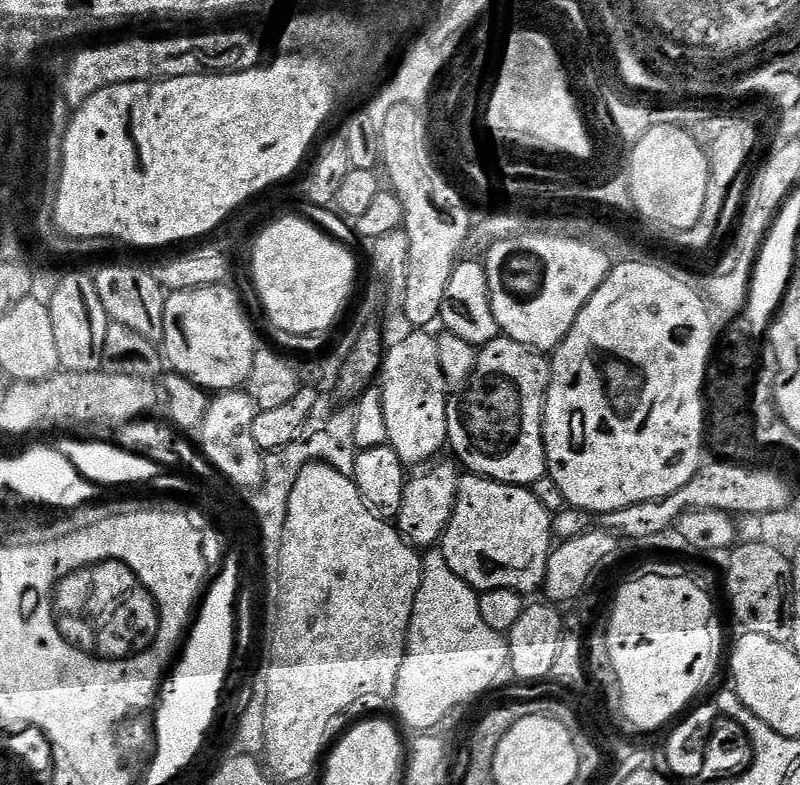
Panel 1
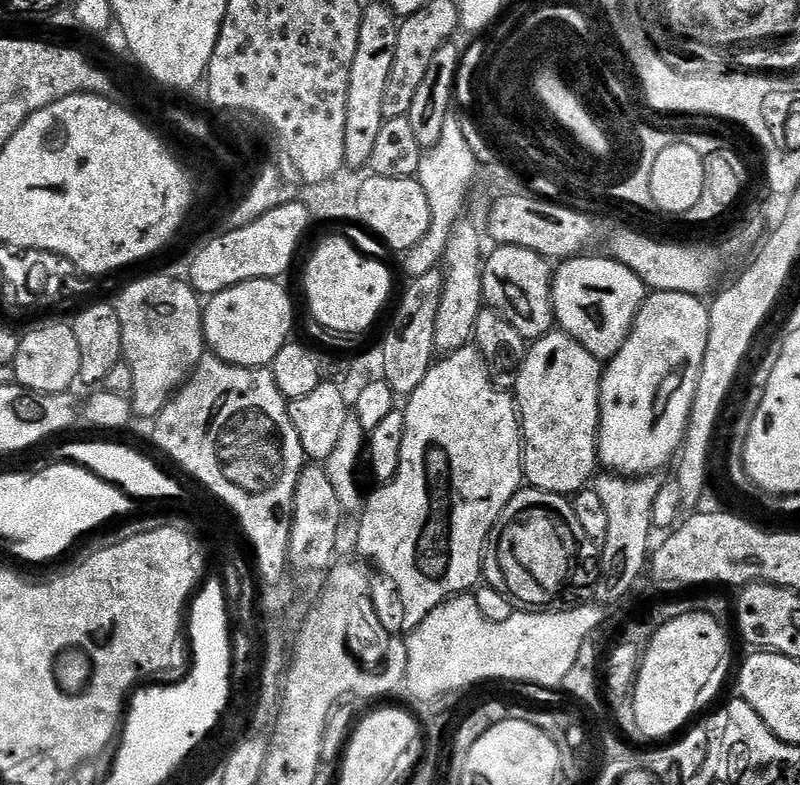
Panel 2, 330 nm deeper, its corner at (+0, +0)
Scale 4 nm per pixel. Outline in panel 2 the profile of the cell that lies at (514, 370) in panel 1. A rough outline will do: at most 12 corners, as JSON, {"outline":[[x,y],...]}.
{"outline":[[570,334],[529,347],[514,399],[531,487],[598,472],[602,364]]}

